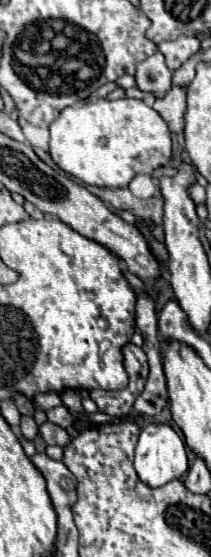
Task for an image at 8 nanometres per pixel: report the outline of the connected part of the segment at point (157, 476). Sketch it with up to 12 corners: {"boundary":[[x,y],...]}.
{"boundary":[[167,424],[141,430],[135,470],[151,486],[181,478],[187,448]]}

